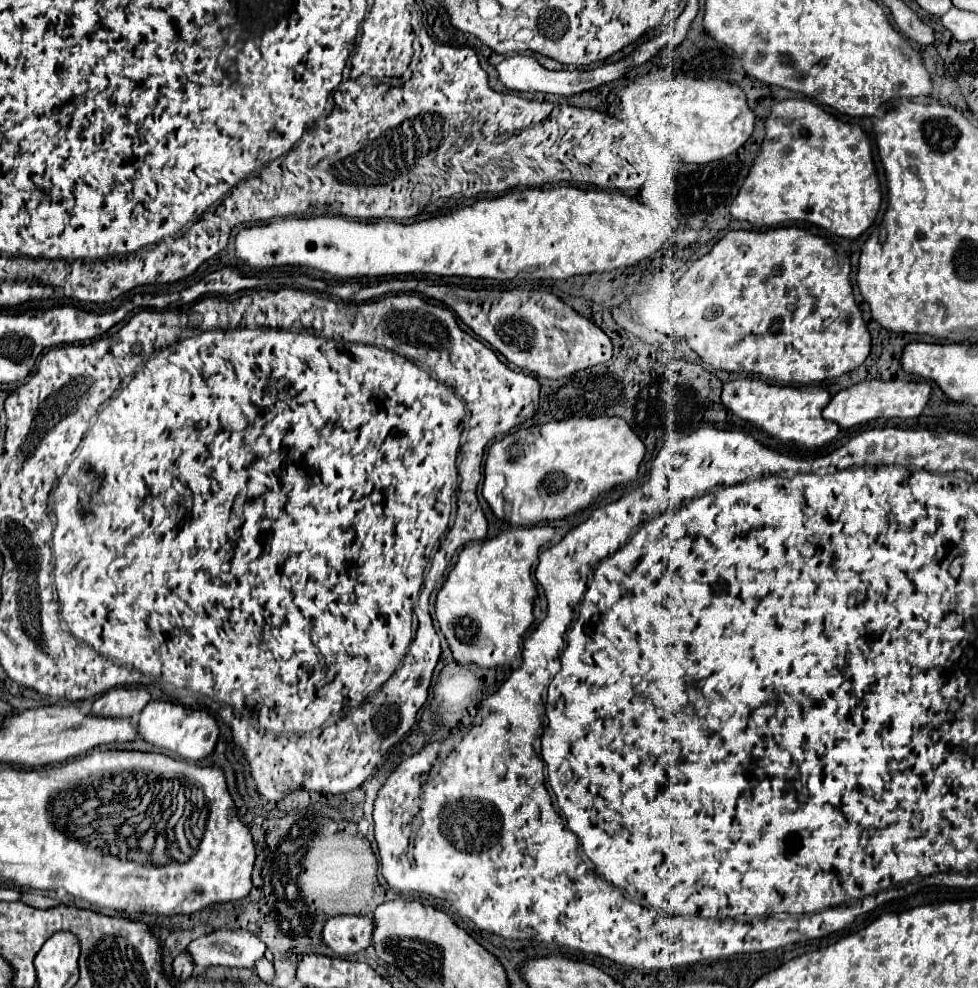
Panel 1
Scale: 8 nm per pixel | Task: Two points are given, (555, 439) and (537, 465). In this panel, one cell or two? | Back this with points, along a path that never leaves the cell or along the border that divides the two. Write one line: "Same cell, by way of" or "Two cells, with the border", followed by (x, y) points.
Same cell, by way of (538, 465)

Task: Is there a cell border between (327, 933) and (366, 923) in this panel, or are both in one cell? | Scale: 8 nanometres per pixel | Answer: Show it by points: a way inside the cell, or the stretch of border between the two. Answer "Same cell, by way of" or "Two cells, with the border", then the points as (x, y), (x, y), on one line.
Same cell, by way of (345, 924)

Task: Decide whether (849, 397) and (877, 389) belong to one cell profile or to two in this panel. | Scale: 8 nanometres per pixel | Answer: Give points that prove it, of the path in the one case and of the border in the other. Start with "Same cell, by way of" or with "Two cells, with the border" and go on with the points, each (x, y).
Same cell, by way of (863, 396)

